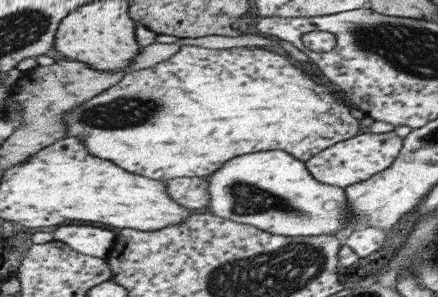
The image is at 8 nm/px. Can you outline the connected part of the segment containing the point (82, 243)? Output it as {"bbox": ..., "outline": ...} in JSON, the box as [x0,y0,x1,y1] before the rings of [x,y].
{"bbox":[55,226,116,258],"outline":[[[59,226],[55,240],[69,243],[82,254],[107,258],[116,242],[116,232],[94,226]]]}

